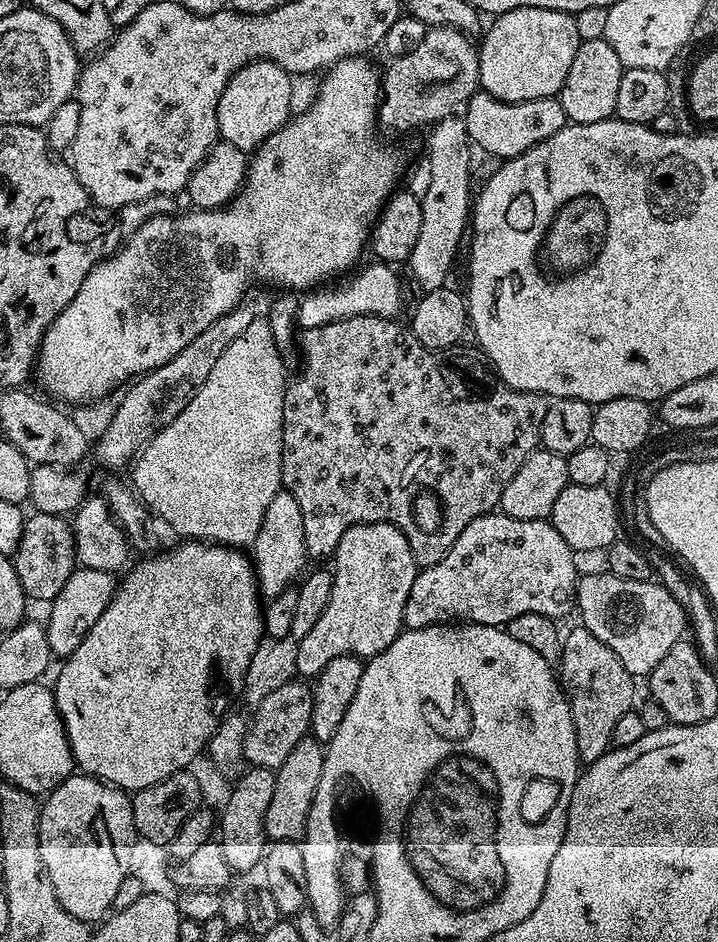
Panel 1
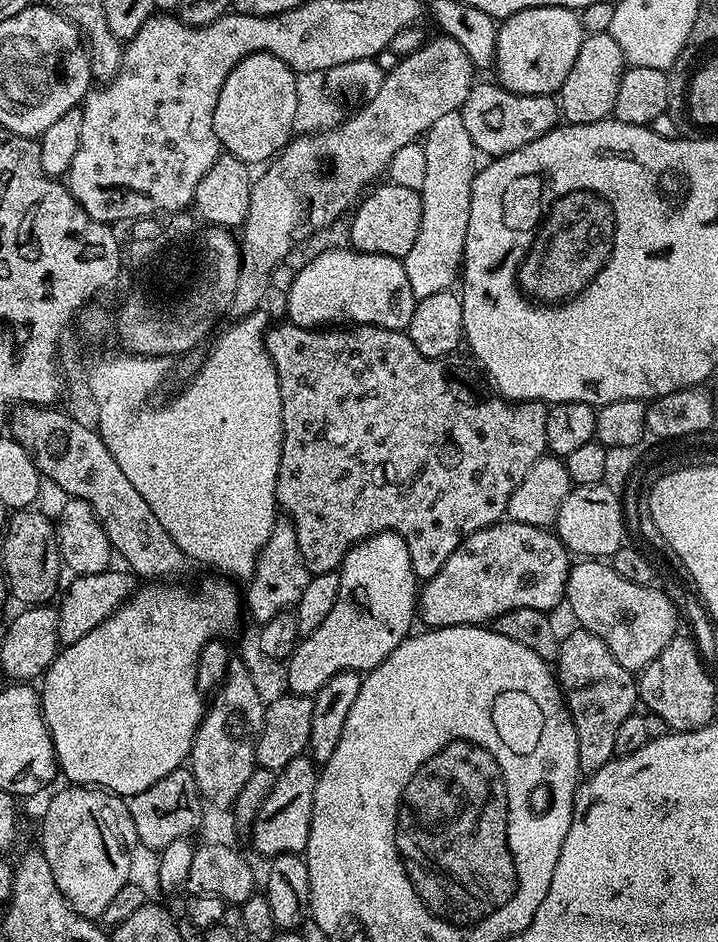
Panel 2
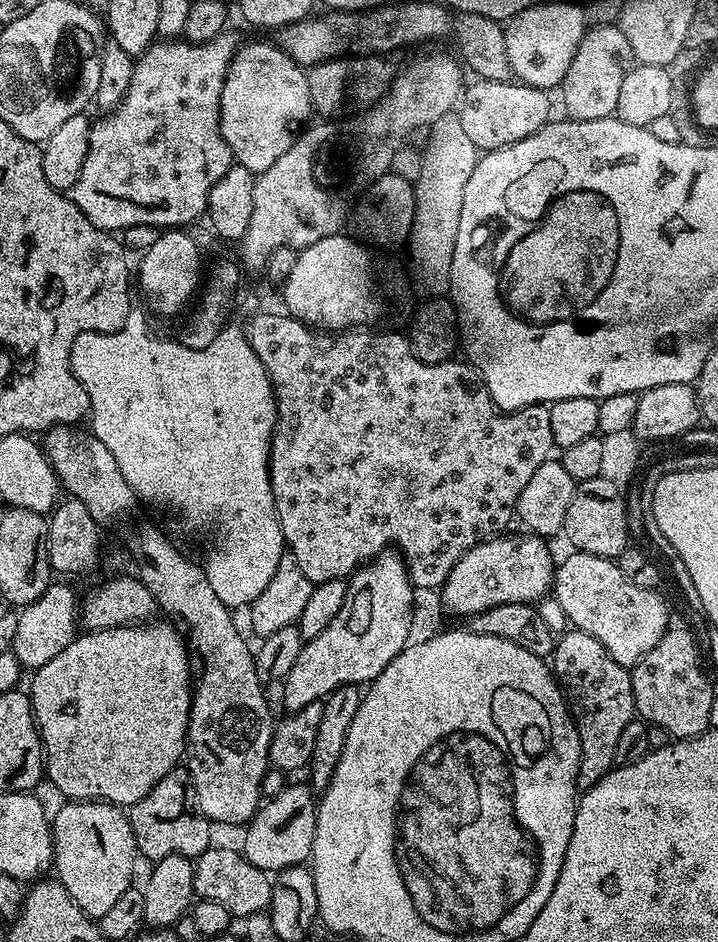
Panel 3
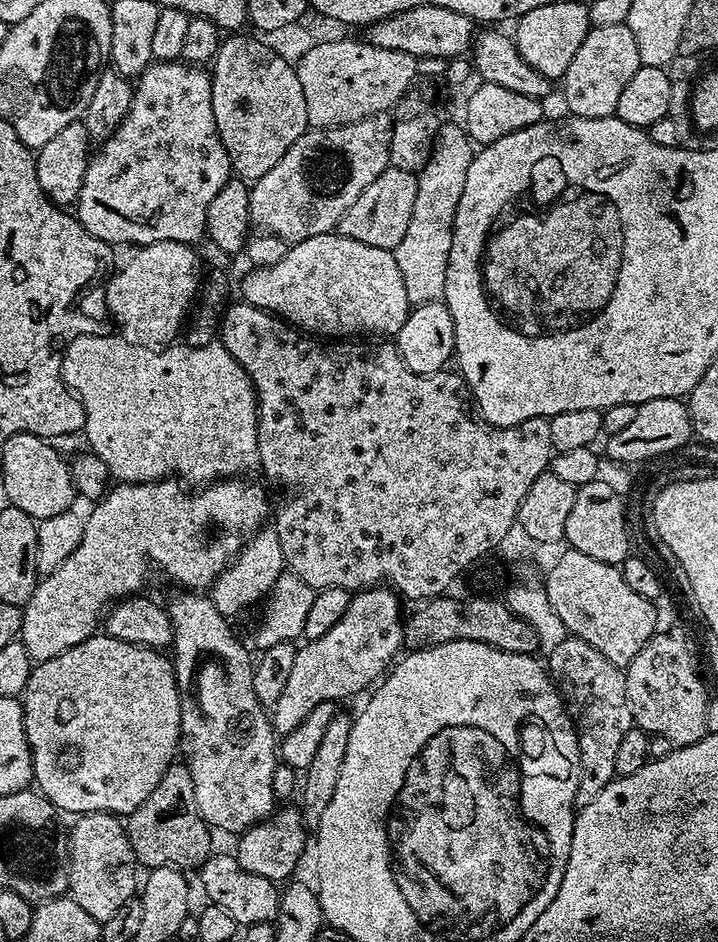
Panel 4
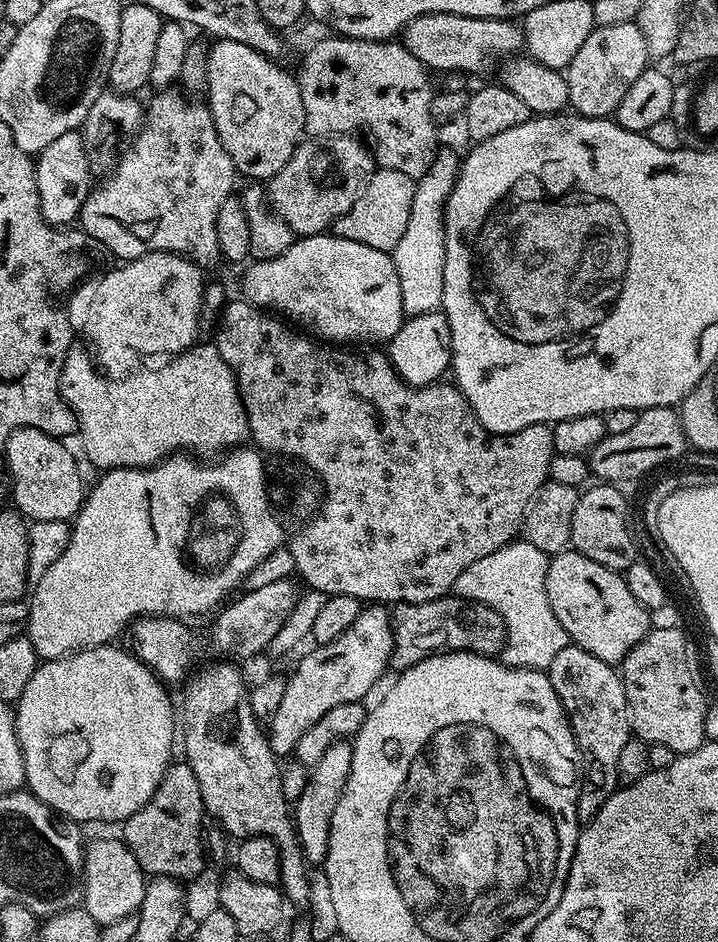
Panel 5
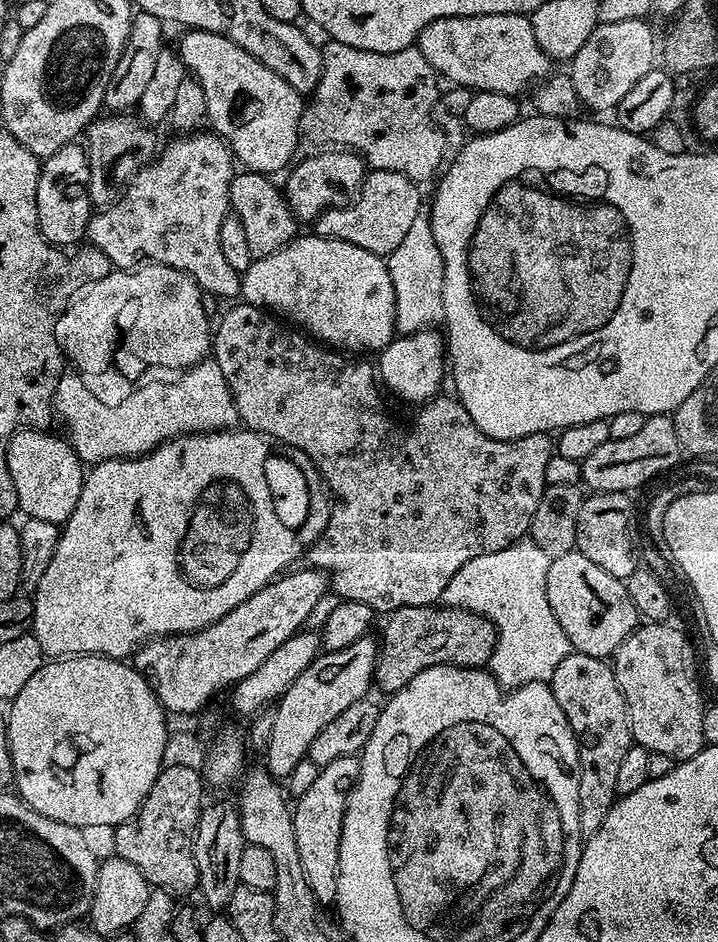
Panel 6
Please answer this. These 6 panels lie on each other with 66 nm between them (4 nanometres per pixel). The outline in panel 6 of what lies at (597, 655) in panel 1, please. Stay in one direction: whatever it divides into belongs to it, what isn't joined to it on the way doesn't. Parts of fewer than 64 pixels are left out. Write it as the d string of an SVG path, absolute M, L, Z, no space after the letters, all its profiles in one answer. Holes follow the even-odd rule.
M572 651L566 658L562 658L562 662L558 662L558 670L554 670L550 687L578 741L578 826L581 837L587 838L596 833L602 822L606 822L606 814L610 814L618 799L618 769L622 767L626 750L630 750L634 743L626 698L622 698L622 690L612 672L611 663L607 659L599 660L581 652Z

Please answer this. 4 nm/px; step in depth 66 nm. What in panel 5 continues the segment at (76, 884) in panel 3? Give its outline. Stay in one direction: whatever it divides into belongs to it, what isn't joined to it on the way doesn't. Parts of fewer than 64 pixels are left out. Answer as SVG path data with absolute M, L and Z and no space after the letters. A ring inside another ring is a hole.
M123 839L96 840L87 845L84 854L84 899L82 907L103 926L110 922L118 922L118 918L126 918L139 913L144 897L146 874L140 869L140 863L134 858Z

